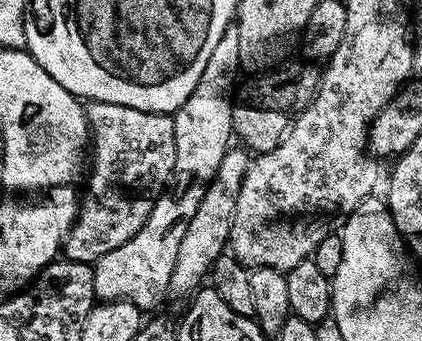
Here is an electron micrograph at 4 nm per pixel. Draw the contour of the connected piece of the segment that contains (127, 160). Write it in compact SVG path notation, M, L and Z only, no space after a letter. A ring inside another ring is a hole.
M85 97L78 102L84 124L91 135L91 166L83 181L81 193L77 195L77 206L73 216L56 246L54 256L65 265L98 265L105 255L121 251L146 226L155 212L161 198L167 193L177 167L177 127L175 113L164 111L155 113L151 109L133 107L116 101L106 101L100 97Z

